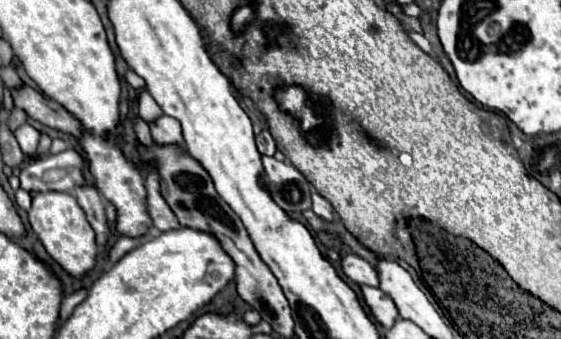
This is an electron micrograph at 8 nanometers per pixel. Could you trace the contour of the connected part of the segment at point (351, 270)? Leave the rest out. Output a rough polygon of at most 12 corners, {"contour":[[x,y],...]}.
{"contour":[[356,254],[344,256],[342,270],[360,286],[378,286],[376,268]]}

